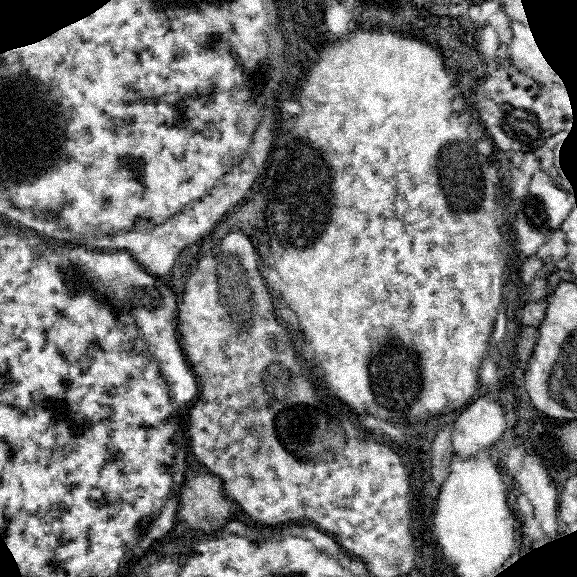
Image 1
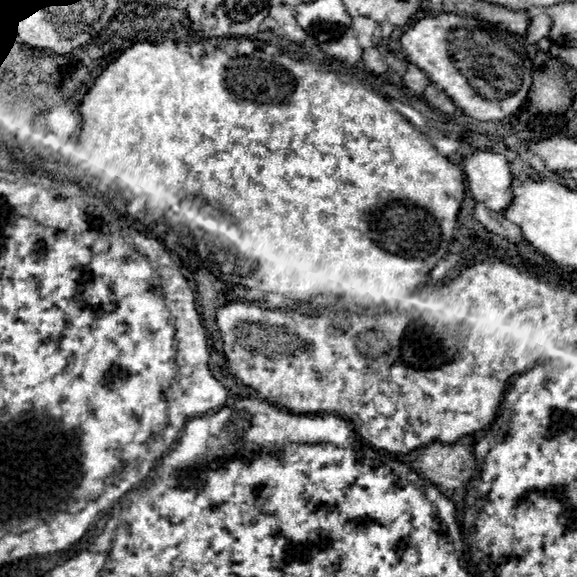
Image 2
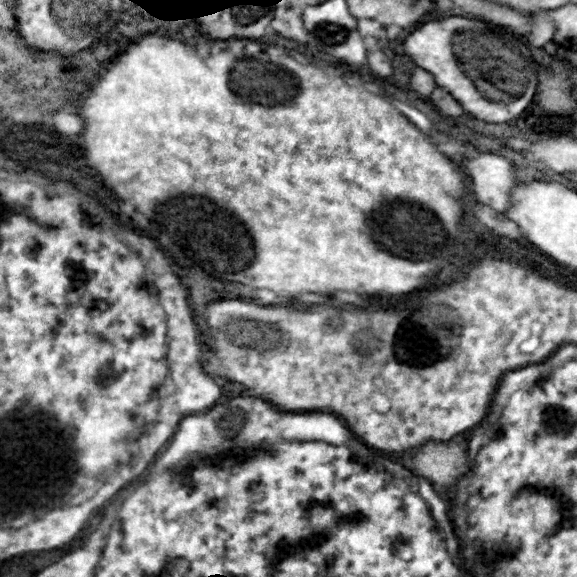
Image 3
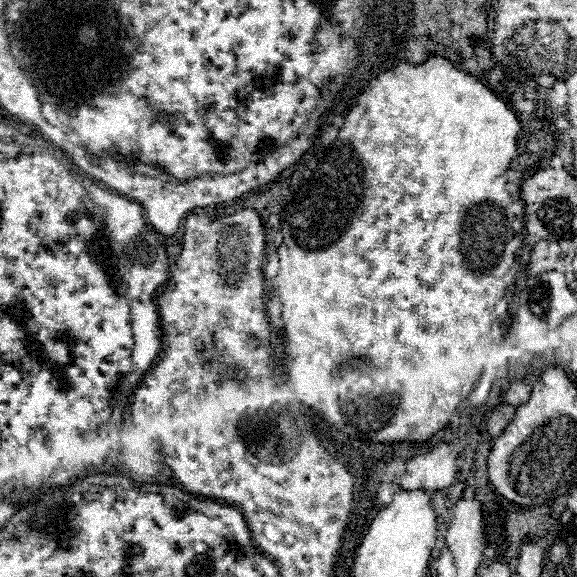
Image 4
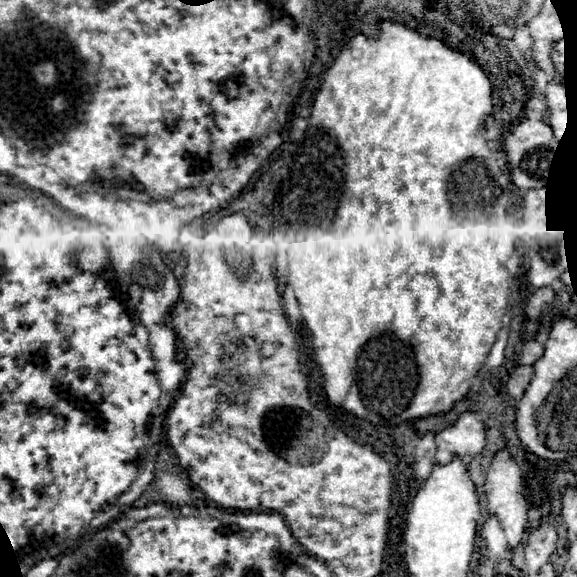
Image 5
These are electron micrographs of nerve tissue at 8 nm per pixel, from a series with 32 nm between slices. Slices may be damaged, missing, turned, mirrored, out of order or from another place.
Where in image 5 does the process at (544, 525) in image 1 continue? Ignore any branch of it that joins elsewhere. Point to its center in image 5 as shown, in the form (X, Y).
(502, 488)

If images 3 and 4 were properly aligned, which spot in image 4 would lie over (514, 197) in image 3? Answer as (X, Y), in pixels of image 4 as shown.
(415, 499)

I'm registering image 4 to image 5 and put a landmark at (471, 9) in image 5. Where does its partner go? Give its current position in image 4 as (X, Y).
(518, 51)

